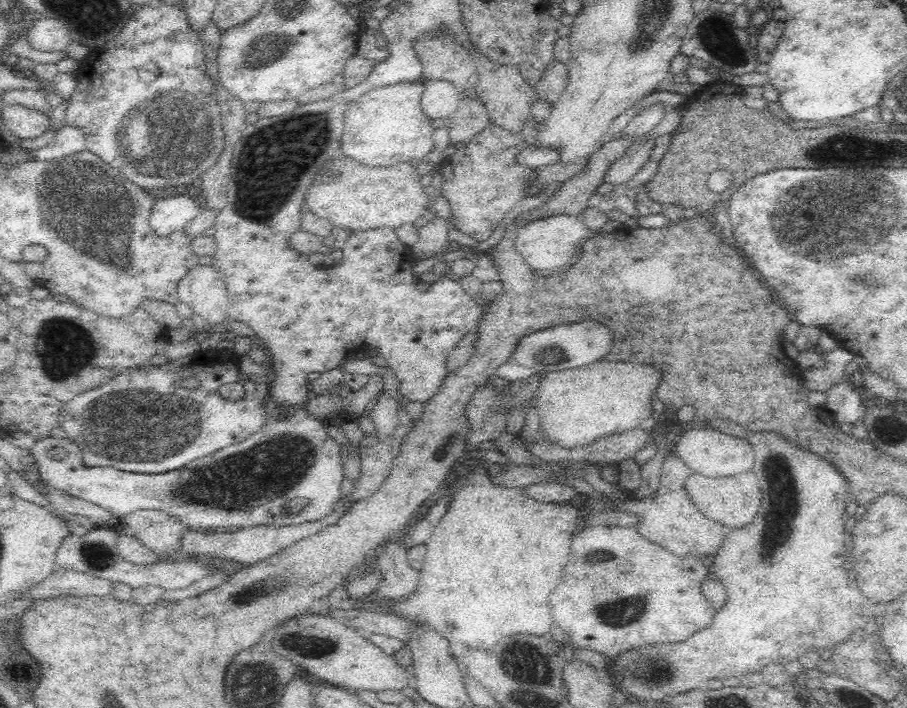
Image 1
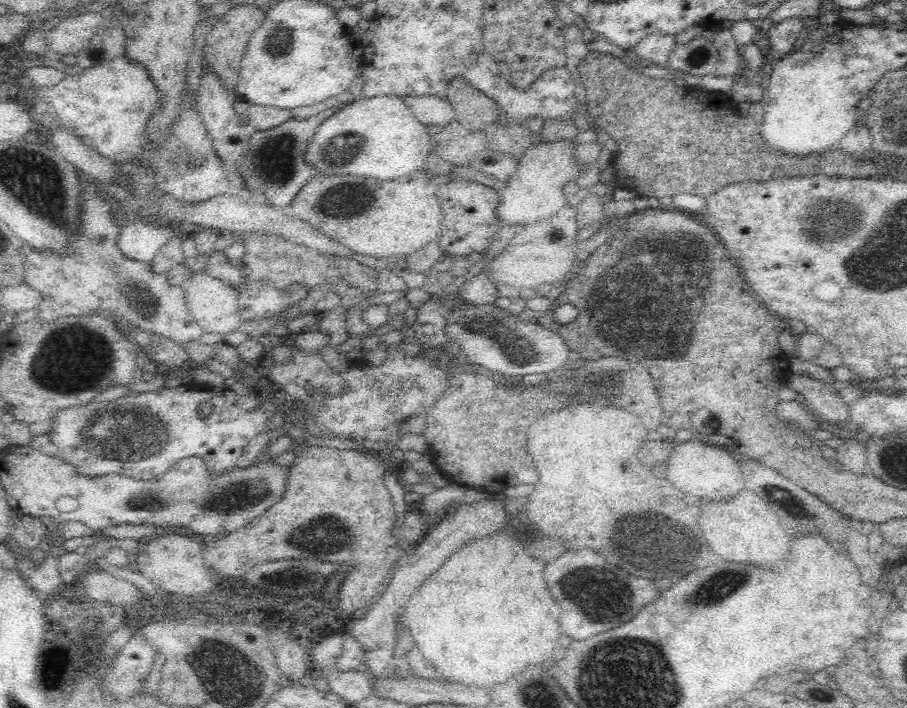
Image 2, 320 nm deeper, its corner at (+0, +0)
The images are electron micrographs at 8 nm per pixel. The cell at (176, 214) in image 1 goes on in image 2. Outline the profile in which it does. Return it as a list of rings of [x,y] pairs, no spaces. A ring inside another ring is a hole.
[[[137,221],[121,228],[116,247],[124,257],[148,263],[166,241],[177,235],[178,229],[167,222],[156,226],[146,221]]]

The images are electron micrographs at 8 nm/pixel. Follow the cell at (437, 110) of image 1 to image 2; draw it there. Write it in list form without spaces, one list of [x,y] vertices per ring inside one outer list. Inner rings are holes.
[[[404,96],[404,104],[408,106],[412,116],[427,126],[443,127],[455,119],[452,103],[438,96]]]

